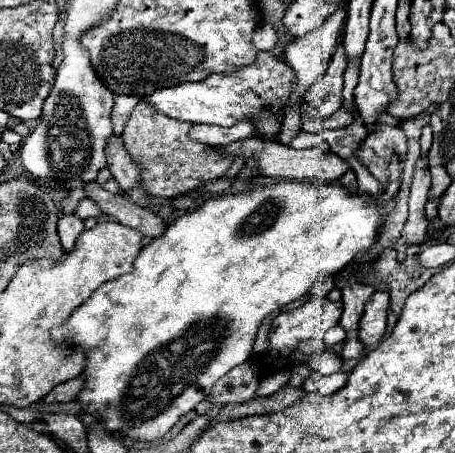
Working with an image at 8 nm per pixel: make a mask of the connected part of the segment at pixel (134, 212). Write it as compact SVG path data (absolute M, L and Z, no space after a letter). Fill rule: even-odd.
M99 183L85 185L85 191L87 197L91 197L101 207L103 213L107 213L111 219L117 219L121 225L137 229L145 237L161 237L167 229L165 221L159 215L127 201L123 195L111 195Z

